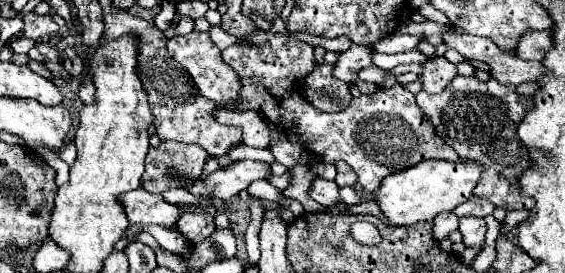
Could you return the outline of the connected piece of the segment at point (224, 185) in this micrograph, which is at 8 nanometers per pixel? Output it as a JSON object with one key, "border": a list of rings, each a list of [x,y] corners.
{"border":[[[236,161],[228,167],[222,167],[210,175],[206,175],[204,183],[194,181],[190,185],[190,193],[210,197],[214,193],[218,199],[228,201],[236,197],[240,191],[244,191],[252,181],[256,179],[268,179],[272,175],[270,163],[264,161]]]}

